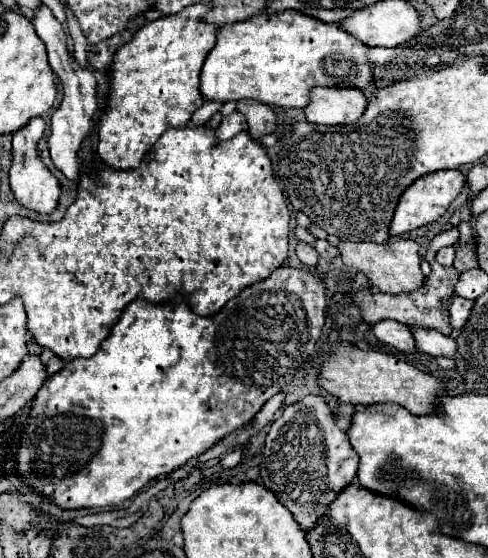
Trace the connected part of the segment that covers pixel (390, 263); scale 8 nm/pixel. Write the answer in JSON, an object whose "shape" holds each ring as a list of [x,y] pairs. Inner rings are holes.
{"shape":[[[398,239],[398,241],[386,243],[386,245],[342,241],[338,245],[338,249],[340,249],[344,265],[354,267],[356,271],[362,271],[368,277],[370,285],[380,289],[382,293],[390,293],[390,295],[412,293],[412,291],[418,291],[426,283],[426,277],[420,271],[418,243],[412,241],[412,239]]]}

